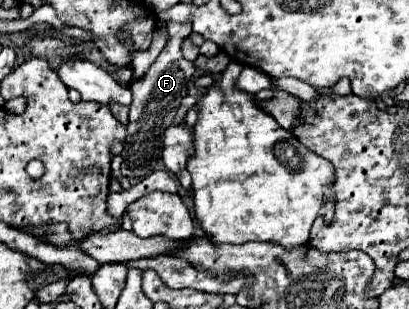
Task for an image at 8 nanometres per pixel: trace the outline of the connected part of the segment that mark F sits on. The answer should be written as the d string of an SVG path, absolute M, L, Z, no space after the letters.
M168 21L166 23L167 31L169 31L169 39L165 49L159 53L159 57L155 59L155 63L149 67L149 71L145 73L145 79L139 79L131 85L133 91L133 103L131 103L131 111L129 111L129 123L127 123L127 139L125 139L125 147L123 147L123 163L121 163L121 173L127 179L143 179L147 175L151 175L161 161L161 135L165 131L165 117L171 115L183 101L183 97L187 97L189 89L187 83L195 73L195 65L191 61L187 61L181 55L181 43L185 41L185 37L189 37L193 33L191 23L177 23Z

